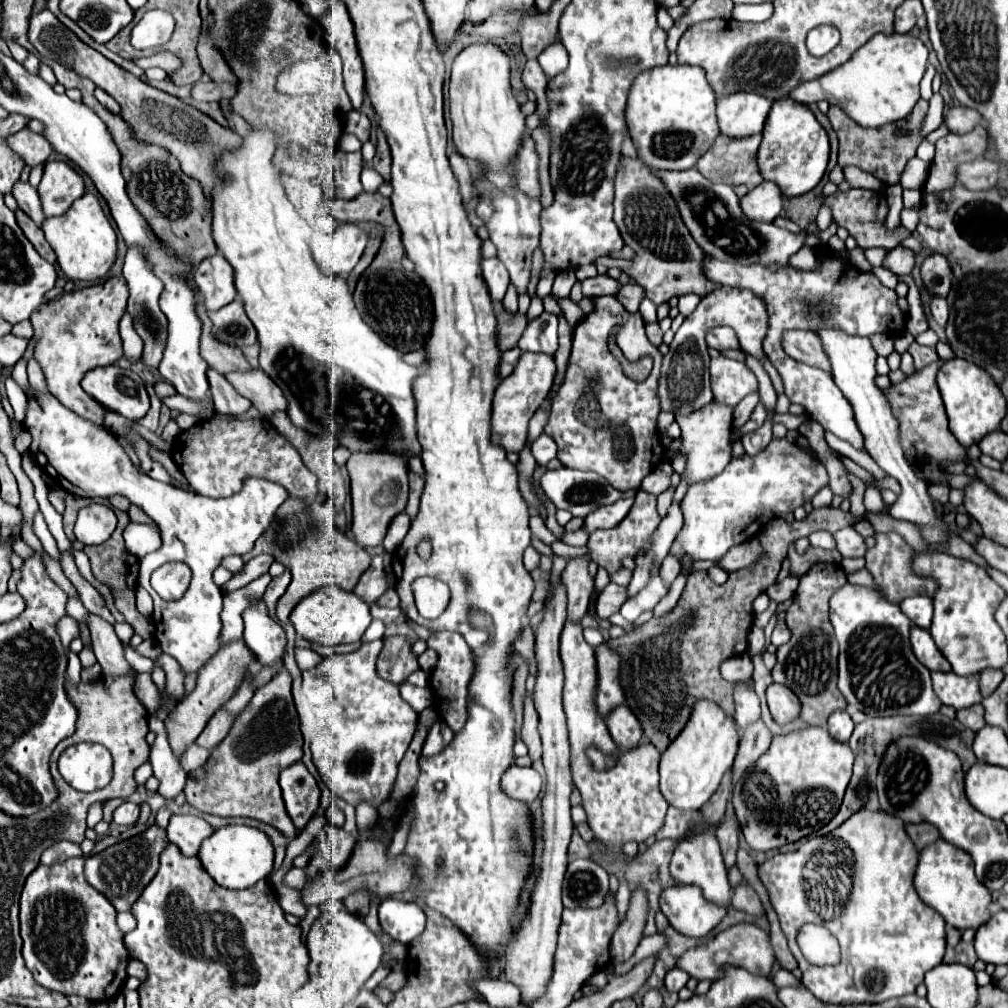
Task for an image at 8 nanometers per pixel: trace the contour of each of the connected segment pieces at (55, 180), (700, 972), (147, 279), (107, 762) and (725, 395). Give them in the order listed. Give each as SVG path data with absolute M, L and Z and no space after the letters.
M47 161L37 193L45 217L63 215L85 193L83 177L63 161Z
M739 923L739 925L733 925L733 927L717 933L707 943L691 947L689 951L685 951L677 959L677 967L683 969L683 971L687 971L697 981L703 981L703 979L715 981L715 979L719 979L723 975L723 967L725 965L743 967L743 969L751 971L753 975L765 975L767 977L769 971L771 971L771 967L773 967L773 961L775 961L775 953L773 953L769 935L763 929L759 929L757 925Z
M131 249L125 255L125 265L123 265L123 277L129 285L129 301L127 301L127 311L133 319L133 327L137 335L143 339L143 363L149 367L159 367L159 361L163 359L163 349L167 345L167 317L159 309L159 295L163 291L163 283L155 277L153 269L147 265L145 255L139 253L139 249Z
M97 743L71 745L57 765L63 779L77 791L103 789L111 781L111 755Z
M711 359L711 389L717 401L735 407L747 393L757 389L757 379L751 369L735 359Z

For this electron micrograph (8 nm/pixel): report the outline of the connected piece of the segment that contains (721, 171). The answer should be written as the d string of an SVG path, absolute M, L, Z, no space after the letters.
M719 135L715 145L697 161L697 169L709 181L723 181L725 185L749 185L757 187L763 177L757 169L757 149L761 135L751 135L745 139L731 139Z

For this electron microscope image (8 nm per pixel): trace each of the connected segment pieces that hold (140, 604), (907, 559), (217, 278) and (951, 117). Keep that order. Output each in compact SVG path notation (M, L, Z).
M139 585L139 589L135 589L135 597L137 597L137 609L141 615L149 617L153 613L153 601L151 601L151 595Z
M877 533L875 539L877 539L877 545L869 549L865 555L865 561L867 561L865 567L873 575L873 581L885 599L889 599L891 603L901 603L903 599L917 595L917 593L925 593L929 597L935 593L935 581L923 579L911 573L909 563L911 563L913 549L903 541L903 537L899 537L897 533Z
M221 253L203 259L193 271L193 281L209 311L225 307L237 295L233 285L233 267L227 265Z
M955 105L955 107L951 107L947 111L945 123L947 123L947 127L949 127L951 133L965 135L971 129L975 129L975 125L981 123L981 117L979 117L979 113L975 113L975 109L967 109L967 107Z

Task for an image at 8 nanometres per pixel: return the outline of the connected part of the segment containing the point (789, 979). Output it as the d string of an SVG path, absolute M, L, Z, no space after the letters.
M781 969L781 971L775 975L773 983L775 983L777 987L785 987L785 985L803 985L799 979L793 977L791 971L785 971L785 969Z

